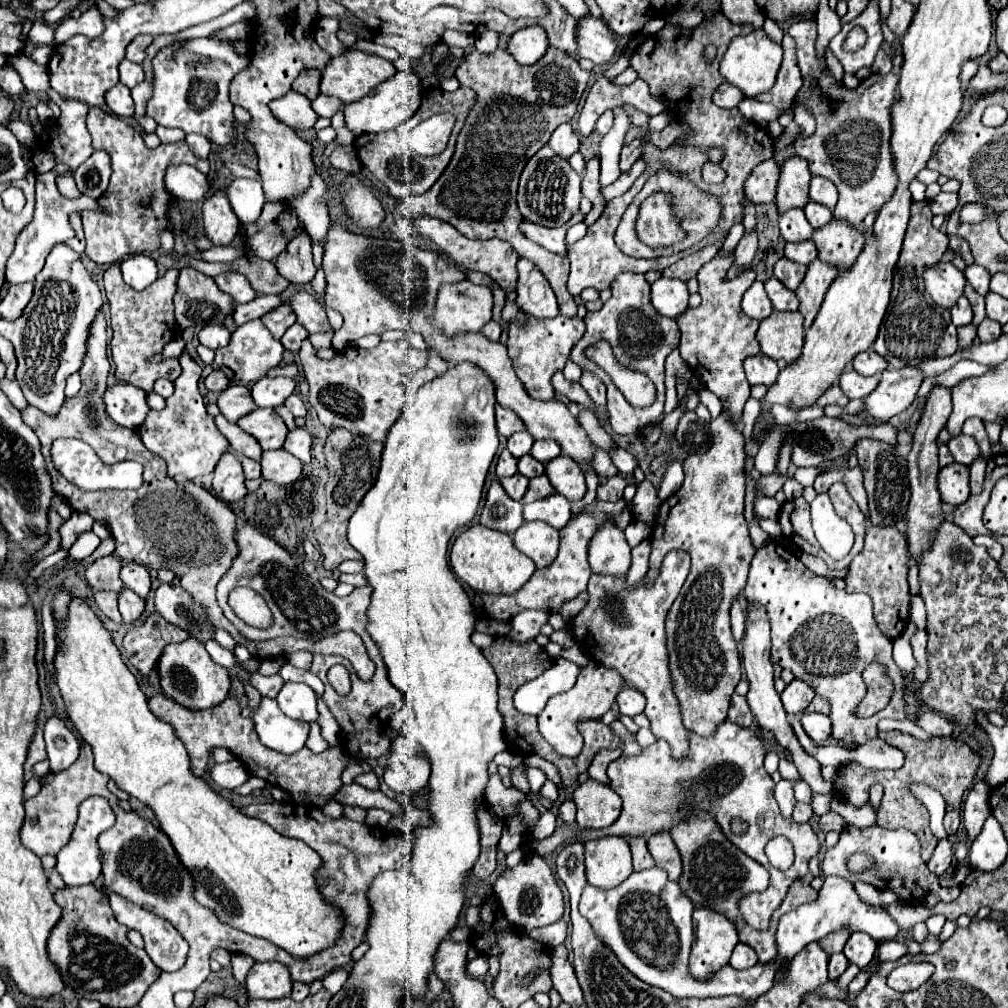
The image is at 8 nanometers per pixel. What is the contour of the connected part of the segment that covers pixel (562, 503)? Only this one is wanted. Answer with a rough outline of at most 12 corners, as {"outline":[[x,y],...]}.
{"outline":[[553,494],[523,506],[527,522],[561,530],[571,518],[565,496]]}

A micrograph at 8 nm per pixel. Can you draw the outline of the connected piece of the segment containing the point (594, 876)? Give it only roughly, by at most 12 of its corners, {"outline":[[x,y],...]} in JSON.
{"outline":[[625,838],[585,842],[591,886],[619,886],[631,872]]}

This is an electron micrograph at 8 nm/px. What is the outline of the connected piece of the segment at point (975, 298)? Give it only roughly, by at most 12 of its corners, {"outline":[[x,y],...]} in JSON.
{"outline":[[965,286],[965,296],[973,306],[973,326],[985,318],[985,298]]}

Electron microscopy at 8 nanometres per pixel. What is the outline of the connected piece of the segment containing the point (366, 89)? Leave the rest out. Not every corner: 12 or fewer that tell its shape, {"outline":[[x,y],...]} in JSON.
{"outline":[[359,50],[323,68],[321,94],[361,100],[395,74],[389,60]]}

